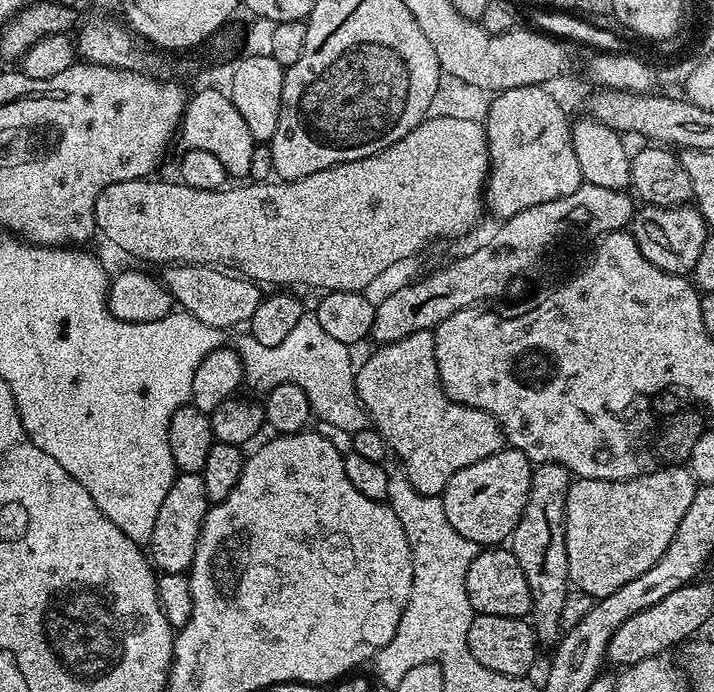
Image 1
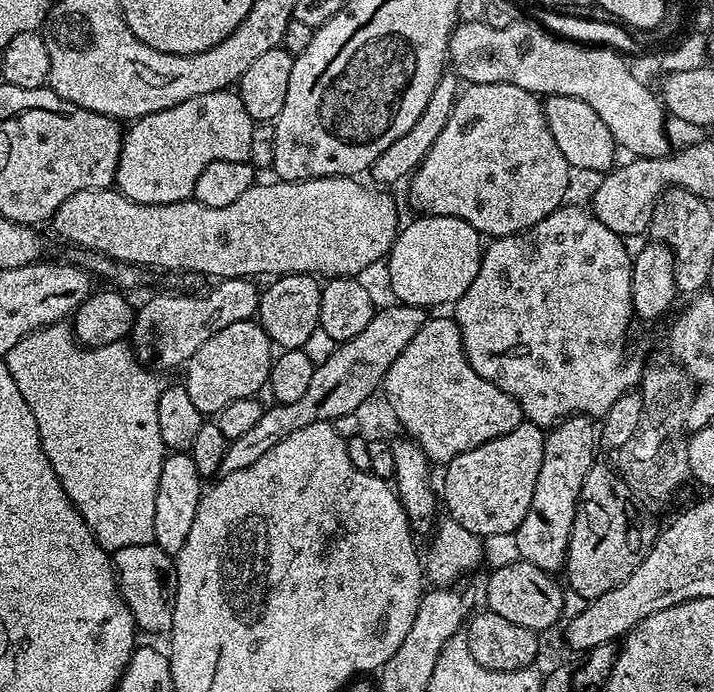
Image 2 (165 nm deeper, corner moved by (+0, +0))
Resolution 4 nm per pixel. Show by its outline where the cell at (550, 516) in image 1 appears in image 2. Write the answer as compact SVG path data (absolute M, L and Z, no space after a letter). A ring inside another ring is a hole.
M568 416L553 424L544 438L542 470L538 470L534 498L530 498L530 510L526 510L526 518L522 518L514 533L519 559L543 572L559 573L568 559L568 535L572 533L582 482L597 459L598 428L592 424L595 423L587 416Z

